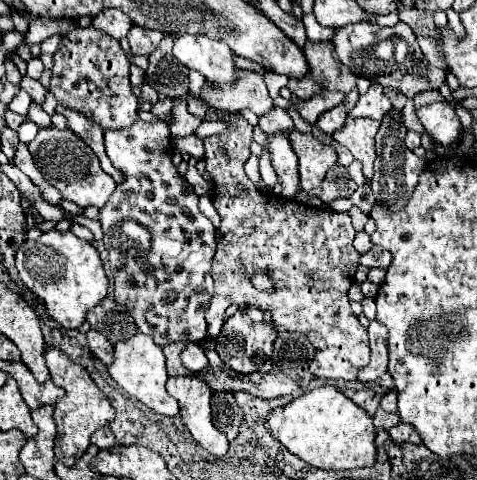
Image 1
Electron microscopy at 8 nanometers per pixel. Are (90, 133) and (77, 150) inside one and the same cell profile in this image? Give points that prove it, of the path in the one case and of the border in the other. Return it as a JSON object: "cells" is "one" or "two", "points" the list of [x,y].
{"cells":"two","points":[[68,127],[88,144],[92,152],[98,157],[102,170],[112,176],[117,185]]}

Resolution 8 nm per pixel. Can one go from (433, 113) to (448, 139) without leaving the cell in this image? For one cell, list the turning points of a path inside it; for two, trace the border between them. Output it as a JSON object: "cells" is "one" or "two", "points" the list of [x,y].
{"cells":"one","points":[[448,136]]}

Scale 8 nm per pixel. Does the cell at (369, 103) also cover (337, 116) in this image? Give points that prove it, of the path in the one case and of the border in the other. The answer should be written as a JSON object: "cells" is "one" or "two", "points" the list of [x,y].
{"cells":"two","points":[[349,115],[350,110],[354,108],[356,102],[358,102],[359,97],[361,95]]}

